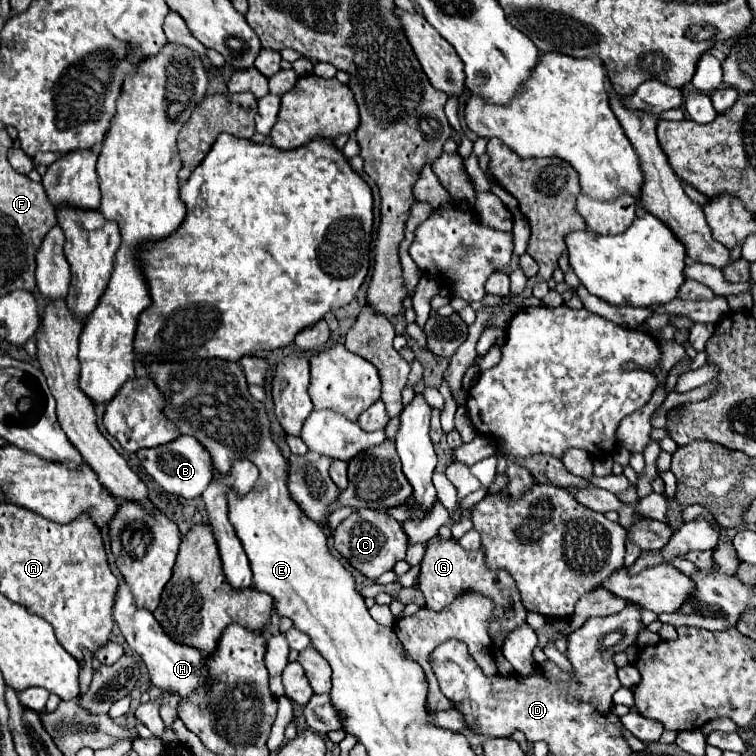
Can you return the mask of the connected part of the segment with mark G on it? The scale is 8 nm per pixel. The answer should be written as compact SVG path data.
M438 535L424 543L426 553L420 563L420 575L418 575L418 589L426 597L426 607L432 611L440 611L456 599L464 589L476 589L482 595L490 597L496 603L496 611L490 623L490 637L496 639L498 633L504 633L504 637L514 629L526 623L526 609L520 601L520 591L516 589L516 583L508 571L492 571L484 561L484 547L466 551L454 537L440 539Z

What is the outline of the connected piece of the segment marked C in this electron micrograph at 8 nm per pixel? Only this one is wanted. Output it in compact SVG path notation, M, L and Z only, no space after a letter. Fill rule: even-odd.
M356 509L350 517L346 517L338 529L334 531L334 549L362 575L376 579L382 573L390 571L396 561L406 557L408 539L404 537L404 529L400 523L382 511L374 509Z

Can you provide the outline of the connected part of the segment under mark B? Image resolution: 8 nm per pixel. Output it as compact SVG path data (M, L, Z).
M180 435L176 441L160 445L160 467L144 467L146 473L168 493L180 495L184 499L200 497L202 491L212 481L212 457L206 447L190 435Z

